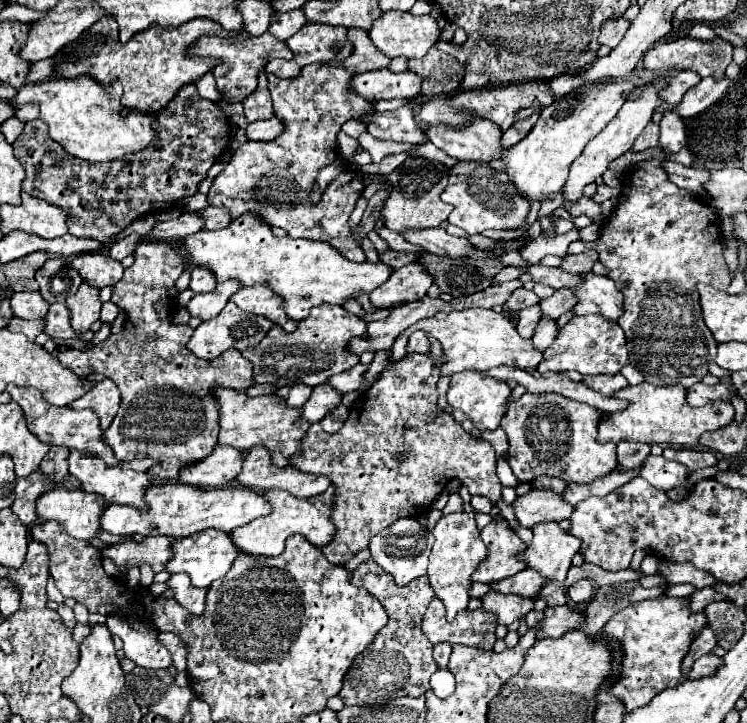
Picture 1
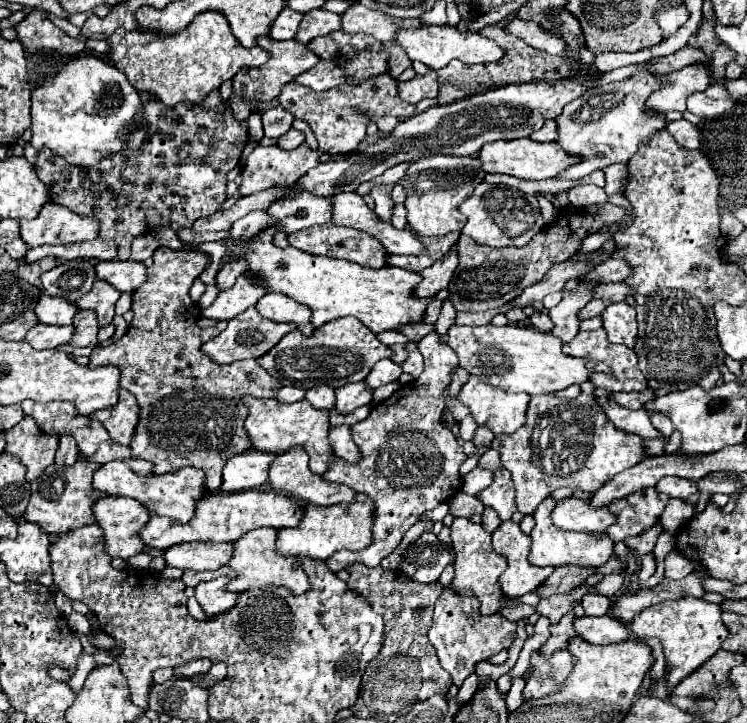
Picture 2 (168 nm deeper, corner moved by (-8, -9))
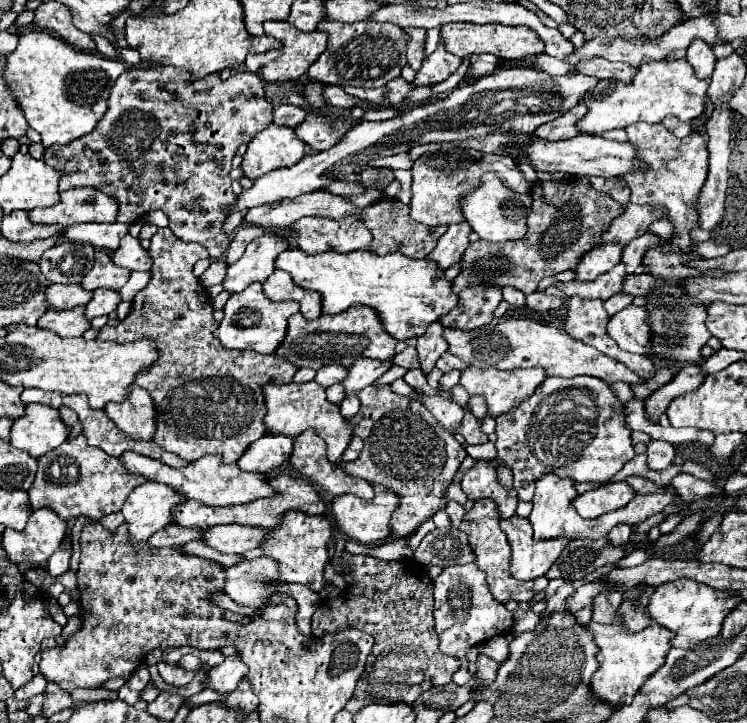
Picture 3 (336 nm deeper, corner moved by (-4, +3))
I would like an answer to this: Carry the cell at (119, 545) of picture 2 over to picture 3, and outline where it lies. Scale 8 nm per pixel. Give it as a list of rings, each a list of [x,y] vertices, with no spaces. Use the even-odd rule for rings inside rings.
[[[157,482],[139,484],[123,504],[125,526],[131,542],[145,542],[159,528],[171,524],[171,508],[183,498],[173,488]]]

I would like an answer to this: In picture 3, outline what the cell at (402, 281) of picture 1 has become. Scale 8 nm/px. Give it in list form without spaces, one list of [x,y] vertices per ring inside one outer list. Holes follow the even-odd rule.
[[[467,222],[461,224],[449,224],[449,230],[441,236],[441,240],[437,242],[437,248],[427,256],[429,260],[433,260],[435,264],[439,264],[441,270],[451,268],[453,264],[457,264],[469,244],[469,234],[471,228]]]

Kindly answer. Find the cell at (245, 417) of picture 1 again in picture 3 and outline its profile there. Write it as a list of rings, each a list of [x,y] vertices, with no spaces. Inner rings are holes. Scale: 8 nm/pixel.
[[[315,382],[305,384],[265,384],[263,386],[265,396],[265,426],[267,434],[283,434],[289,438],[299,436],[303,430],[313,428],[327,444],[327,458],[331,462],[339,462],[343,450],[349,446],[349,440],[353,436],[353,428],[345,422],[345,418],[339,414],[339,404],[331,404],[325,396],[325,388],[321,388]]]

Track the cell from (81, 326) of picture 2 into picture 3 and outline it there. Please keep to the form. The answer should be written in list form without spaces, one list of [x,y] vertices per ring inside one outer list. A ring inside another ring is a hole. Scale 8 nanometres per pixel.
[[[97,288],[93,292],[93,298],[85,306],[85,318],[93,320],[95,316],[107,316],[111,314],[119,304],[119,294],[109,288]]]

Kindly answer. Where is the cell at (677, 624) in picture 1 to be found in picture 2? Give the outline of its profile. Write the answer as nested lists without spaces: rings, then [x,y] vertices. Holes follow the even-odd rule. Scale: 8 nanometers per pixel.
[[[687,596],[673,602],[661,602],[639,616],[629,624],[635,638],[643,640],[645,636],[657,636],[663,642],[665,648],[665,660],[667,660],[667,686],[673,690],[683,678],[687,678],[693,670],[697,670],[705,660],[709,660],[715,652],[721,650],[723,640],[729,636],[725,624],[721,622],[721,606],[709,604],[705,600]]]

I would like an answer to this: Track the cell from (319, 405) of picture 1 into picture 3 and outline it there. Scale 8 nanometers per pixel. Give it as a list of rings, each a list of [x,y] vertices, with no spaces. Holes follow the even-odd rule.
[[[361,358],[347,370],[347,376],[345,376],[345,380],[341,384],[343,384],[347,396],[355,396],[361,388],[373,384],[389,368],[391,368],[391,360],[383,362],[383,360]]]

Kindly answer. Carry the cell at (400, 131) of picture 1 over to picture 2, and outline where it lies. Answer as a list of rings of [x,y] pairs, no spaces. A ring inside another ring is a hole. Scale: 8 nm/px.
[[[383,116],[383,118],[373,118],[373,122],[377,124],[379,132],[389,134],[389,132],[393,132],[393,128],[397,126],[397,122],[401,122],[401,120],[399,120],[399,118],[393,118],[393,116]]]

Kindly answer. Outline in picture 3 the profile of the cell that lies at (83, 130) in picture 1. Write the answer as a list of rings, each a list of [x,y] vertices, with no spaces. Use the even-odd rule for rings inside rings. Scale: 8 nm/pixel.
[[[31,30],[19,36],[19,46],[7,56],[5,80],[11,86],[27,124],[41,134],[45,148],[69,144],[99,124],[107,112],[109,92],[117,80],[127,72],[123,60],[105,58],[97,52],[71,48],[67,42],[49,36],[43,30]]]

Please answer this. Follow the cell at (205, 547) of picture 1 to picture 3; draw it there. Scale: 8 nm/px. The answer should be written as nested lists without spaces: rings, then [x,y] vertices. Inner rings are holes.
[[[289,510],[283,514],[281,522],[275,528],[269,528],[265,532],[265,538],[259,548],[267,558],[277,562],[279,582],[297,582],[309,586],[313,592],[319,592],[327,584],[327,580],[323,578],[323,570],[329,562],[327,542],[331,536],[333,528],[325,516],[307,516],[299,510]]]

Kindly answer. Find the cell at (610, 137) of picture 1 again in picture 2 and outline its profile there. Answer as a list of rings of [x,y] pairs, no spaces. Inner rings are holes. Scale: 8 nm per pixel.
[[[703,64],[685,66],[679,72],[673,72],[671,76],[657,76],[661,80],[661,92],[655,92],[649,98],[649,108],[667,114],[671,110],[685,112],[685,100],[687,96],[695,92],[703,92],[713,84],[711,72]]]

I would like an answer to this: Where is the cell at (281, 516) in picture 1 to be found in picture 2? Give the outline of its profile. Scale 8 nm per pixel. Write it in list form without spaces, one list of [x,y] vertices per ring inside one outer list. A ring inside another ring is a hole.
[[[357,494],[353,504],[335,504],[335,506],[315,506],[309,504],[305,518],[297,528],[281,528],[277,530],[277,548],[285,554],[309,556],[315,560],[327,560],[337,550],[363,550],[373,542],[373,500],[367,494]]]

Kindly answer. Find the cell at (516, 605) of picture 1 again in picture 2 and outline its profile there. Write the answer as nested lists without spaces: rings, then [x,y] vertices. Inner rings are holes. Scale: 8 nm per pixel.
[[[581,586],[575,588],[573,592],[563,592],[563,594],[553,594],[551,598],[543,598],[537,606],[537,612],[545,618],[551,620],[551,624],[557,624],[565,614],[573,610],[575,602],[581,602],[583,596],[587,594],[599,594],[595,586]]]

